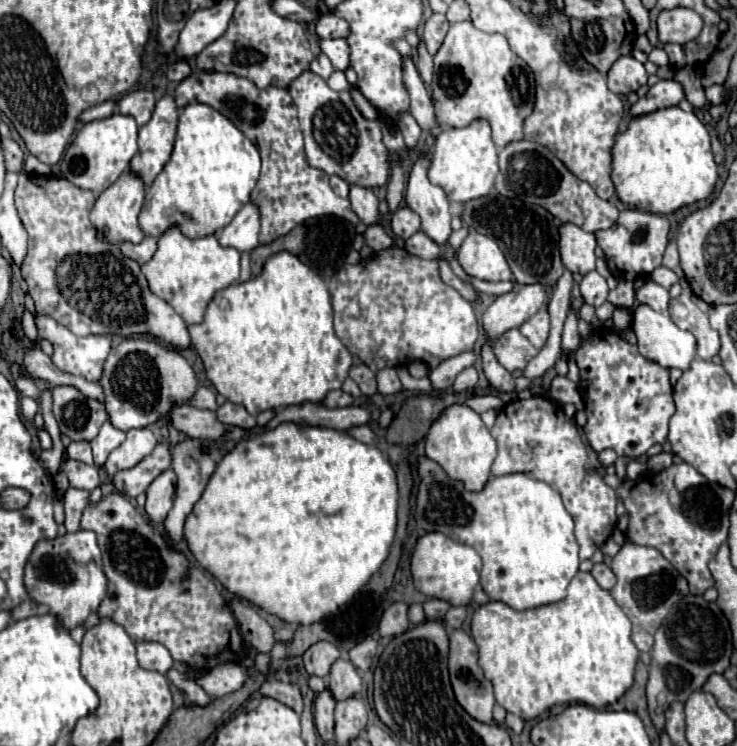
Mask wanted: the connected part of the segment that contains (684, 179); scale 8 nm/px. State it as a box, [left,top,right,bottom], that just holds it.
[610,106,718,214]

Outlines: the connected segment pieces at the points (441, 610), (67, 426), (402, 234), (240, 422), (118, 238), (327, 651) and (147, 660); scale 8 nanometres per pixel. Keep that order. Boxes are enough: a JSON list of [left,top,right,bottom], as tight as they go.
[[424,598,450,620],[52,386,108,440],[392,206,420,240],[218,402,256,430],[90,172,144,244],[304,642,340,676],[136,642,174,676]]

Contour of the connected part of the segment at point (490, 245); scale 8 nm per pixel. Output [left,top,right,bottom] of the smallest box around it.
[456,232,512,282]

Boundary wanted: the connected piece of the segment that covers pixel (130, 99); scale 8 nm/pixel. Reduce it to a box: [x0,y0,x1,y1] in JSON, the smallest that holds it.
[118,90,156,126]

